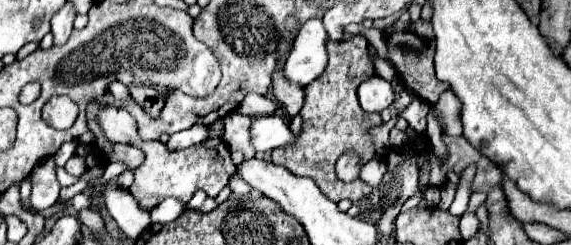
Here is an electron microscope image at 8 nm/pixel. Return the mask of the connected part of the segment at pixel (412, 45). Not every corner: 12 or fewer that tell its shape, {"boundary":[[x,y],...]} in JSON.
{"boundary":[[387,31],[389,59],[407,91],[435,105],[449,83],[434,70],[435,41]]}

